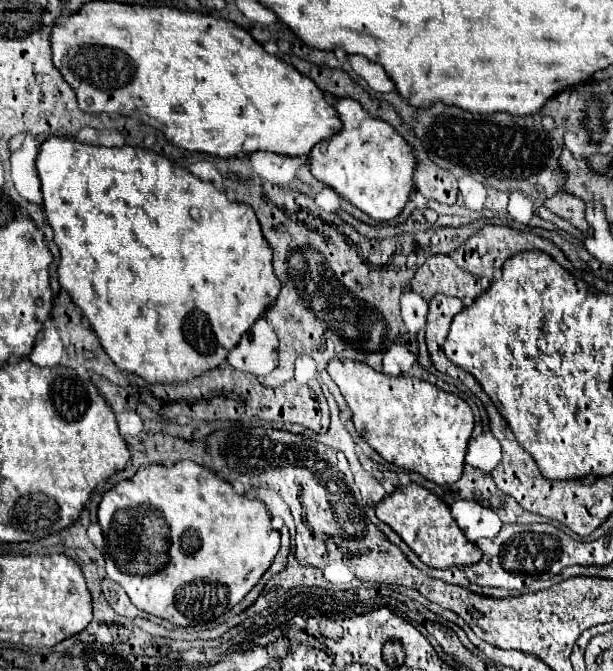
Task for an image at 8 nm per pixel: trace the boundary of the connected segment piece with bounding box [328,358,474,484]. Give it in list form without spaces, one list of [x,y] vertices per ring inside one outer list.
[[[332,360],[328,374],[344,394],[356,430],[386,460],[412,470],[436,484],[454,484],[464,470],[466,446],[472,436],[474,416],[456,394],[448,394],[430,382],[408,376],[386,376],[358,360]]]

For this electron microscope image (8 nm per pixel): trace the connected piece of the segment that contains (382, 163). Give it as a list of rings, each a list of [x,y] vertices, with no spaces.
[[[352,98],[336,100],[334,108],[344,128],[336,136],[314,146],[310,154],[312,174],[370,218],[378,222],[394,220],[414,192],[414,148],[388,122],[368,114]]]

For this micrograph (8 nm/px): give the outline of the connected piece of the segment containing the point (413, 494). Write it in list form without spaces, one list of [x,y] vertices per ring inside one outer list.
[[[416,482],[398,486],[392,494],[384,496],[384,500],[376,504],[376,516],[380,522],[388,524],[426,566],[446,570],[450,566],[474,564],[482,556],[480,548],[468,542],[460,532],[446,502]]]

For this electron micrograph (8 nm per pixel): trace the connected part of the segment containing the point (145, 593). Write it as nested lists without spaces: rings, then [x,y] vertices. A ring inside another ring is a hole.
[[[192,460],[170,468],[140,466],[130,480],[118,482],[102,496],[98,522],[104,532],[106,574],[124,588],[136,608],[176,626],[208,624],[232,610],[256,586],[280,548],[280,534],[272,528],[266,506],[236,494],[232,484]]]

